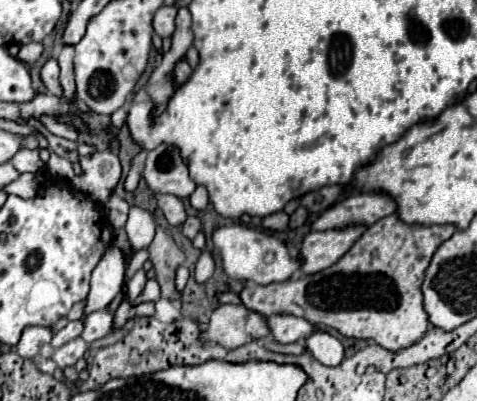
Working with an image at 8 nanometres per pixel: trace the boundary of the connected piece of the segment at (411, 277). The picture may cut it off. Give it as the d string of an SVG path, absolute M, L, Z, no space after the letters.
M397 213L371 225L355 245L331 267L303 275L295 281L271 285L247 285L241 293L251 311L271 315L295 315L315 325L337 329L345 337L375 339L387 351L401 351L419 343L431 329L423 309L421 283L437 247L455 233L453 225L407 225Z

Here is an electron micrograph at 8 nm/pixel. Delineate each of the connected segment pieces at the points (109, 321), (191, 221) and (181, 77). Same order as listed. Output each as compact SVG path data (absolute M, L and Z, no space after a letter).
M105 307L101 311L93 311L85 317L85 329L83 329L83 339L87 343L91 341L97 341L109 333L113 333L115 327L113 327L113 311L111 307Z
M189 217L185 223L183 223L183 233L187 239L193 239L201 229L203 229L203 221L199 217Z
M181 59L179 63L177 63L177 67L175 67L175 81L177 81L177 85L183 85L187 79L189 79L189 75L191 75L191 67L189 67L189 63L185 61L185 59Z

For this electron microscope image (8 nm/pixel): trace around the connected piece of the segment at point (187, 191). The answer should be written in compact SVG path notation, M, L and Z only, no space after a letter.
M167 143L149 151L143 179L149 183L151 191L171 193L179 199L187 199L197 187L197 183L189 177L189 169L179 155L179 149Z

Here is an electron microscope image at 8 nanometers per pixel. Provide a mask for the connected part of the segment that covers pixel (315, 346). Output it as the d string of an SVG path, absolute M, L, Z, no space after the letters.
M315 331L311 337L307 337L305 343L311 355L327 367L335 367L345 359L345 347L339 343L339 339L325 331Z

